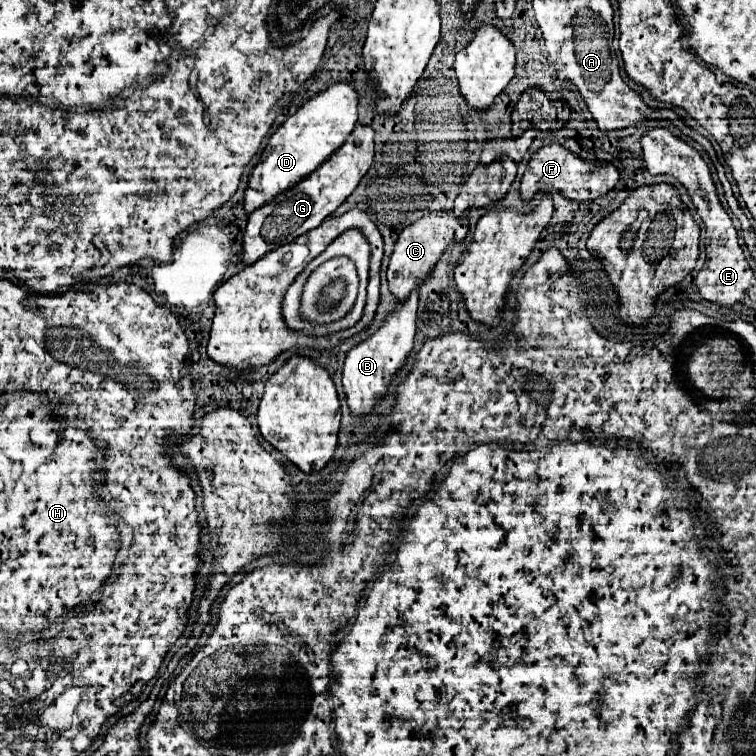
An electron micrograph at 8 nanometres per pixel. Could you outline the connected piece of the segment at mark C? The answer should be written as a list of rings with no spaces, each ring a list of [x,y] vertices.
[[[431,210],[417,222],[409,224],[399,232],[399,238],[395,240],[395,248],[391,254],[391,262],[387,268],[387,280],[389,280],[389,290],[397,300],[407,298],[407,294],[429,276],[431,268],[439,260],[441,252],[449,248],[453,242],[461,242],[469,232],[469,222],[465,216],[455,216],[451,210]]]

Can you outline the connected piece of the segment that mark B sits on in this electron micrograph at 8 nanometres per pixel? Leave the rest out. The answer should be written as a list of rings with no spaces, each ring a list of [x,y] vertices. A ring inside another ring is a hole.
[[[413,290],[407,300],[397,302],[395,310],[387,314],[387,318],[373,336],[359,342],[347,352],[343,366],[343,388],[347,394],[347,404],[353,414],[369,414],[371,408],[387,392],[393,374],[405,364],[405,358],[413,348],[415,318],[417,318],[417,292]]]

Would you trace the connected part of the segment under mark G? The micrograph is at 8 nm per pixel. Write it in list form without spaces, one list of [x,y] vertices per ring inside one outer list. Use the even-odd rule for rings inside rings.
[[[357,124],[345,144],[337,152],[333,152],[315,172],[291,186],[291,190],[279,194],[279,198],[267,202],[267,206],[253,210],[249,214],[247,230],[243,234],[243,262],[253,264],[281,244],[287,244],[297,236],[317,228],[323,218],[337,210],[337,206],[357,188],[359,180],[373,164],[373,152],[373,128]]]

